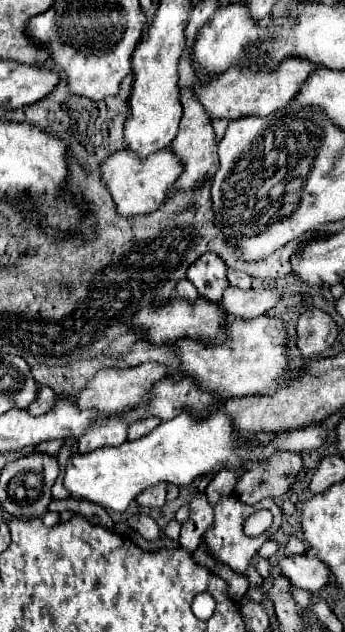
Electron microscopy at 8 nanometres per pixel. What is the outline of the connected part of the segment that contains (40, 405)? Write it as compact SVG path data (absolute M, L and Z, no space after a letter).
M40 386L40 388L38 388L38 398L36 398L26 410L28 410L30 414L34 414L34 416L40 416L40 414L48 412L48 410L54 406L54 402L56 402L54 390L50 390L50 386Z

